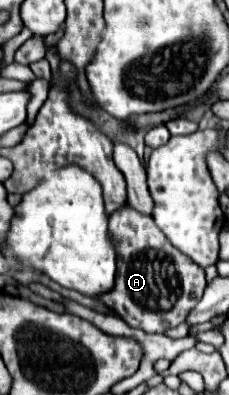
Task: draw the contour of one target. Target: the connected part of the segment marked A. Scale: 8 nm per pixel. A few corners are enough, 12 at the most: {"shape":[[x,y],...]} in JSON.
{"shape":[[130,204],[110,216],[118,270],[94,296],[164,334],[198,304],[204,270]]}

